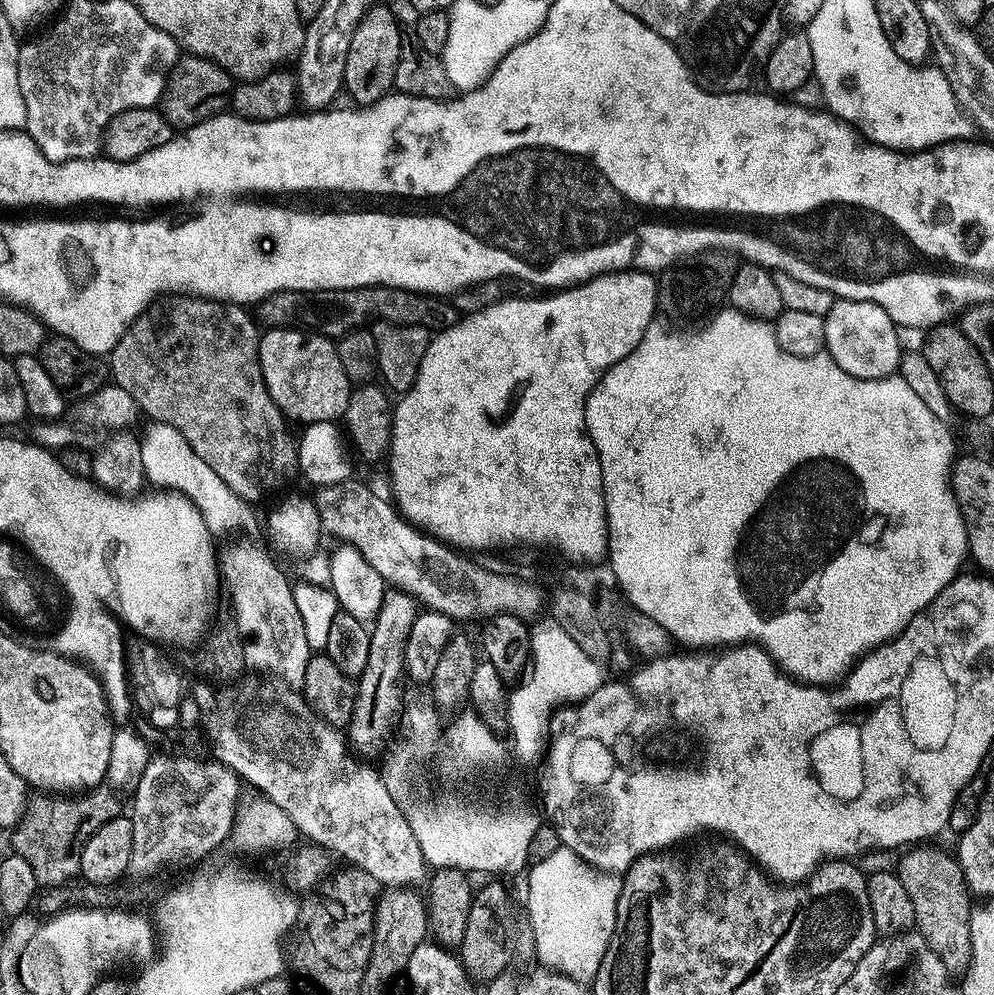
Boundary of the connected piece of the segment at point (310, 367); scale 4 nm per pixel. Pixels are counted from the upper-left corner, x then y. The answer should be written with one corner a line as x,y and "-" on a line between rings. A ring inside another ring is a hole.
296,326
269,328
260,338
260,365
262,378
266,382
266,390
270,390
270,398
274,398
274,402
289,421
297,420
300,424
315,426
318,422
327,420
336,422
343,417
354,386
346,378
346,370
342,370
336,344
329,337
322,336
319,332
301,330

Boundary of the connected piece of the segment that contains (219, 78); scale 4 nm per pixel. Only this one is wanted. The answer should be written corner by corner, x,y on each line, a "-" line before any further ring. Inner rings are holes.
184,54
170,70
164,93
160,96
158,111
174,130
193,128
198,126
198,122
206,122
206,118
221,115
229,107
233,87
232,77
212,60

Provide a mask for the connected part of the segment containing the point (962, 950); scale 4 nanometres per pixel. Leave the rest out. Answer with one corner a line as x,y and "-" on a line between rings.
912,846
900,860
900,865
894,868
900,877
906,894
910,894
910,902
914,902
915,927
920,936
938,954
949,973
956,974
959,968
967,969
972,963
972,934
970,932
970,918
974,907
973,897
968,891
968,883
964,871
960,868
959,859
955,855
947,856
940,848
922,848
926,846

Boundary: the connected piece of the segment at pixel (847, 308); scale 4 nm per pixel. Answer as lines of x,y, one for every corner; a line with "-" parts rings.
836,298
833,299
827,316
824,317
824,346
827,355
832,356
834,362
838,362
838,366
842,366
842,370
846,370
846,374
854,378
877,380
893,375
900,367
902,345
899,334
901,335
898,326
890,318
890,314
886,314
886,310
882,310
882,306
874,302

